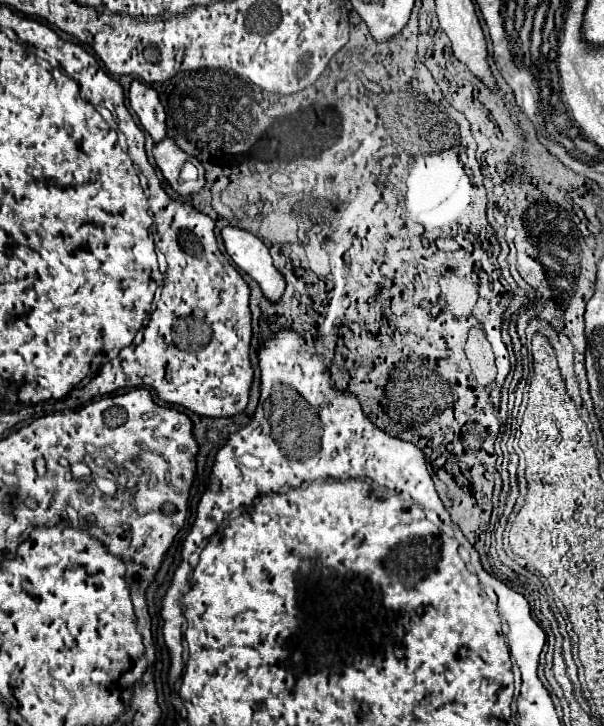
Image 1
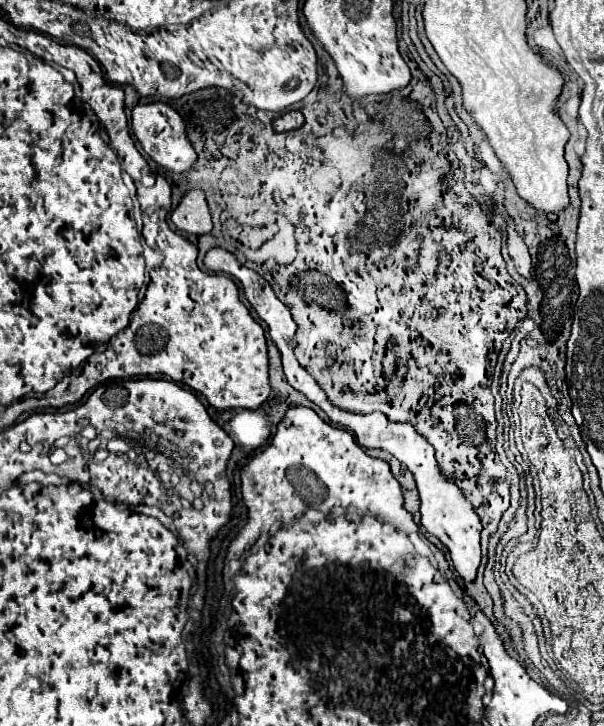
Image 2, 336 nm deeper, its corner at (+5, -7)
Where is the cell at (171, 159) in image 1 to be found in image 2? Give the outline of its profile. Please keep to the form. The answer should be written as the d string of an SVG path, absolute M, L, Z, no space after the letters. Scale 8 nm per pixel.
M190 189L182 195L178 207L170 213L170 221L186 233L204 235L212 231L210 209L200 189Z

